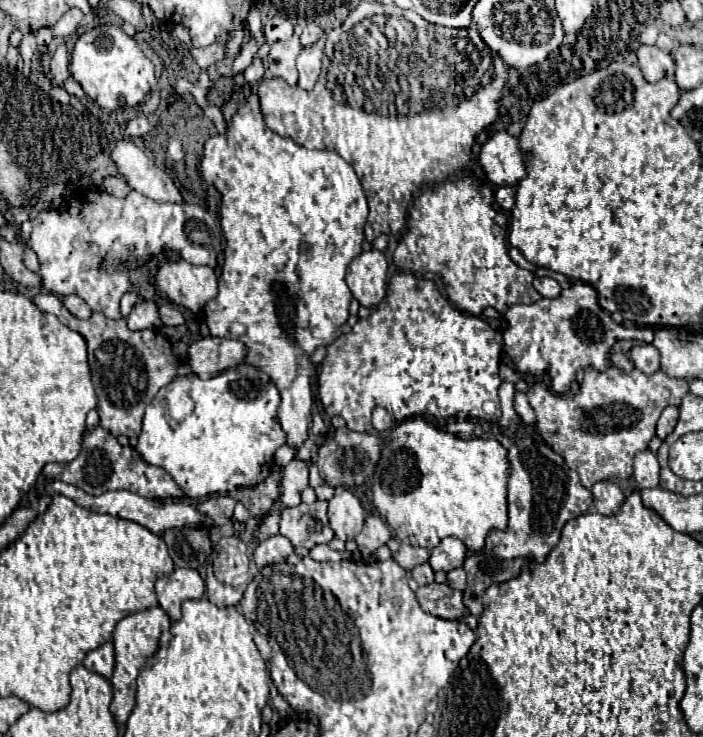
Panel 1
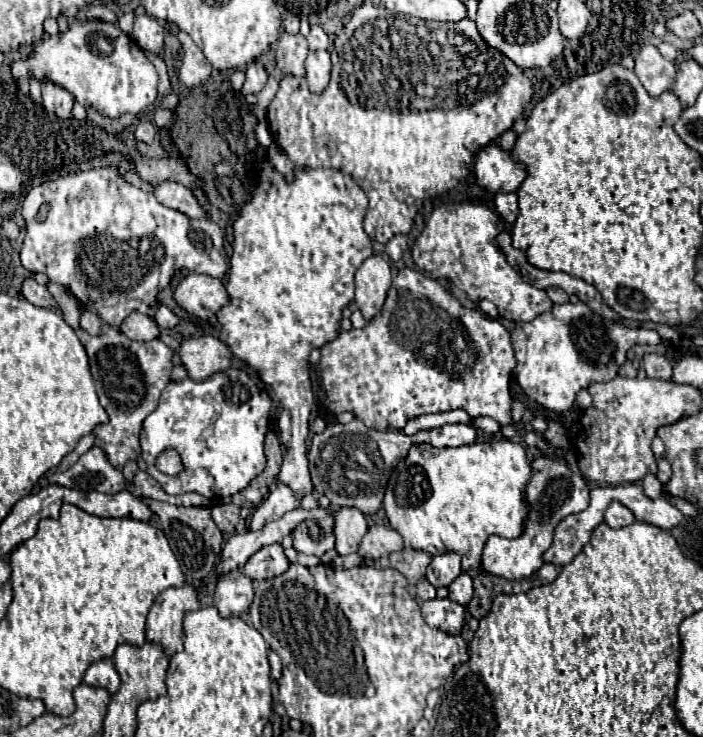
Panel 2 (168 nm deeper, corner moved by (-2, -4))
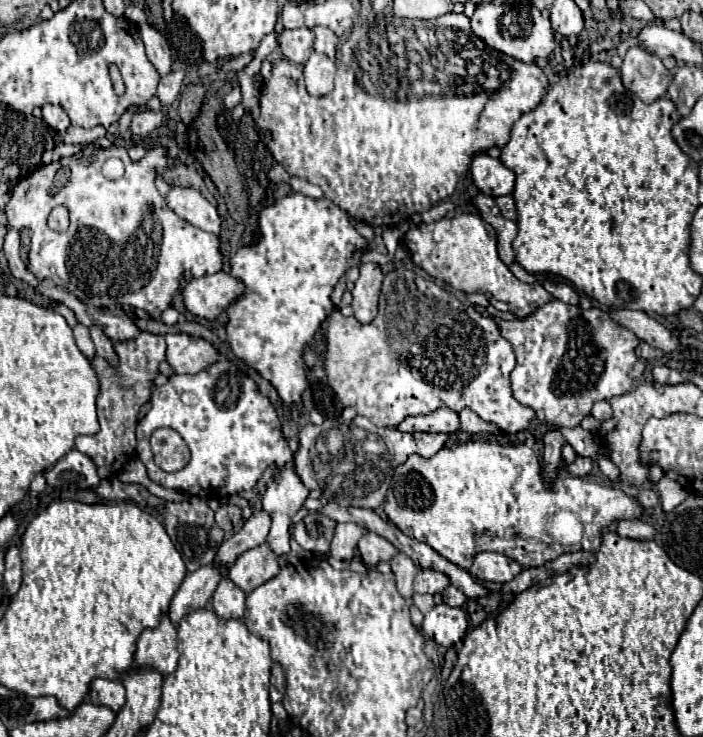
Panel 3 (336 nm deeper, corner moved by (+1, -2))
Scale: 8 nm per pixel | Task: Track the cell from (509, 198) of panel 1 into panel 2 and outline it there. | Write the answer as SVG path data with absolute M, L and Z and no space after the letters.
M499 193L495 195L495 207L497 213L507 221L507 223L515 223L517 219L517 195L515 193Z

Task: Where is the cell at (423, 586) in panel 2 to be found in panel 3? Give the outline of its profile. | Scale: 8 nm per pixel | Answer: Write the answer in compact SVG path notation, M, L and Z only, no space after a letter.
M414 593L414 605L422 611L422 613L426 613L426 611L430 611L432 607L434 607L434 599L432 599L432 595L430 593Z

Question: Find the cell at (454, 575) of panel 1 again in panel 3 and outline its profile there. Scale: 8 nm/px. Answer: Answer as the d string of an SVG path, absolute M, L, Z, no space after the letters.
M448 585L448 587L444 589L442 597L444 597L444 603L448 603L450 607L462 607L462 605L466 603L466 599L468 599L468 597L466 597L458 587L454 587L454 585Z

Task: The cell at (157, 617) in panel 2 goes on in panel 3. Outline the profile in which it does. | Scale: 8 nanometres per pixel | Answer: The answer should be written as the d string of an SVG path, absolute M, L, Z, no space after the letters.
M162 613L160 623L144 629L138 639L134 665L154 665L162 675L172 673L178 663L178 635L168 613Z

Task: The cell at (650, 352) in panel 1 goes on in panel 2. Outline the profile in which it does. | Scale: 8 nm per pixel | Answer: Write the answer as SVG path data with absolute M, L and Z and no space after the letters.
M655 353L645 355L643 369L645 369L647 377L655 377L655 379L671 379L673 377L671 365L669 365L667 357L663 357L663 355L655 355Z

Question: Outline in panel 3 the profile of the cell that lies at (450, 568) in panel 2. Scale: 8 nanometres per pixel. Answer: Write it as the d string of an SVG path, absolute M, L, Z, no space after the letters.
M424 569L422 579L428 583L428 593L432 593L432 595L442 593L446 589L446 585L450 585L450 577L436 569Z

